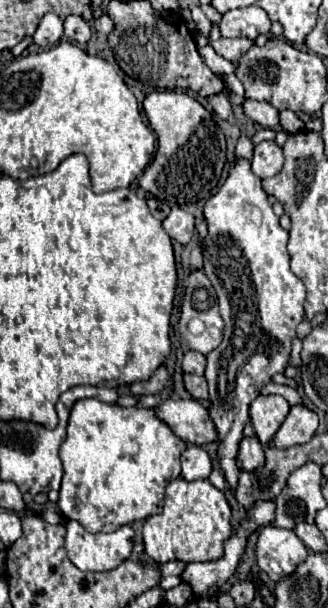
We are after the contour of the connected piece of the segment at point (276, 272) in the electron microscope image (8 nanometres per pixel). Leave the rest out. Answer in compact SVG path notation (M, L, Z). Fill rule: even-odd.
M236 158L224 186L206 202L204 216L208 222L208 236L204 240L204 272L216 290L220 316L224 318L224 340L206 356L208 364L204 376L210 386L210 418L214 420L220 438L220 464L228 484L234 490L238 480L236 454L242 440L242 428L250 420L248 408L260 394L260 388L270 382L276 372L284 372L290 360L290 342L296 336L296 326L304 318L306 288L304 282L290 270L290 254L286 250L288 232L280 226L268 194L262 188L262 180L250 168L250 160Z

